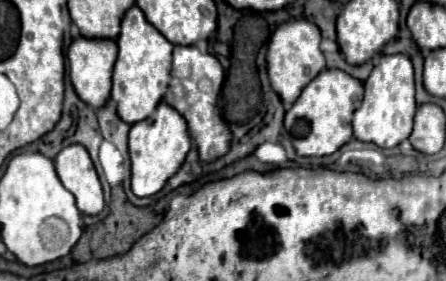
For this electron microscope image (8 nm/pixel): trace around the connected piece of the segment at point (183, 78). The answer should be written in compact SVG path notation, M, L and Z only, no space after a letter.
M176 45L174 47L174 63L172 63L172 83L170 87L176 89L178 93L168 101L182 117L188 121L190 137L194 145L200 151L202 161L214 161L222 157L230 145L230 131L226 129L226 123L222 121L218 109L216 109L216 99L220 93L224 81L222 65L218 59L210 53L200 53L194 45Z

